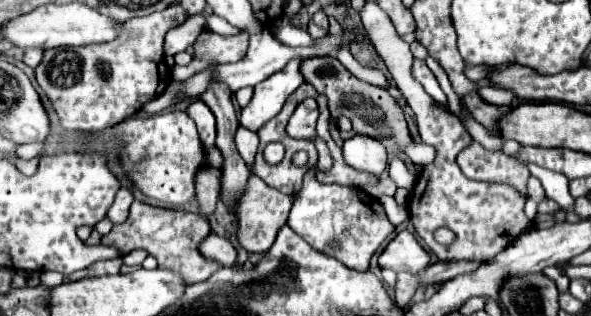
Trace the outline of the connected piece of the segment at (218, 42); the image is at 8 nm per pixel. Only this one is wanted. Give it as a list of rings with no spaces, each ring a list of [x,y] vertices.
[[[203,30],[203,34],[193,44],[194,55],[187,66],[173,66],[175,80],[189,80],[211,64],[235,63],[247,52],[249,36],[243,32],[239,36],[217,36],[215,32]]]

